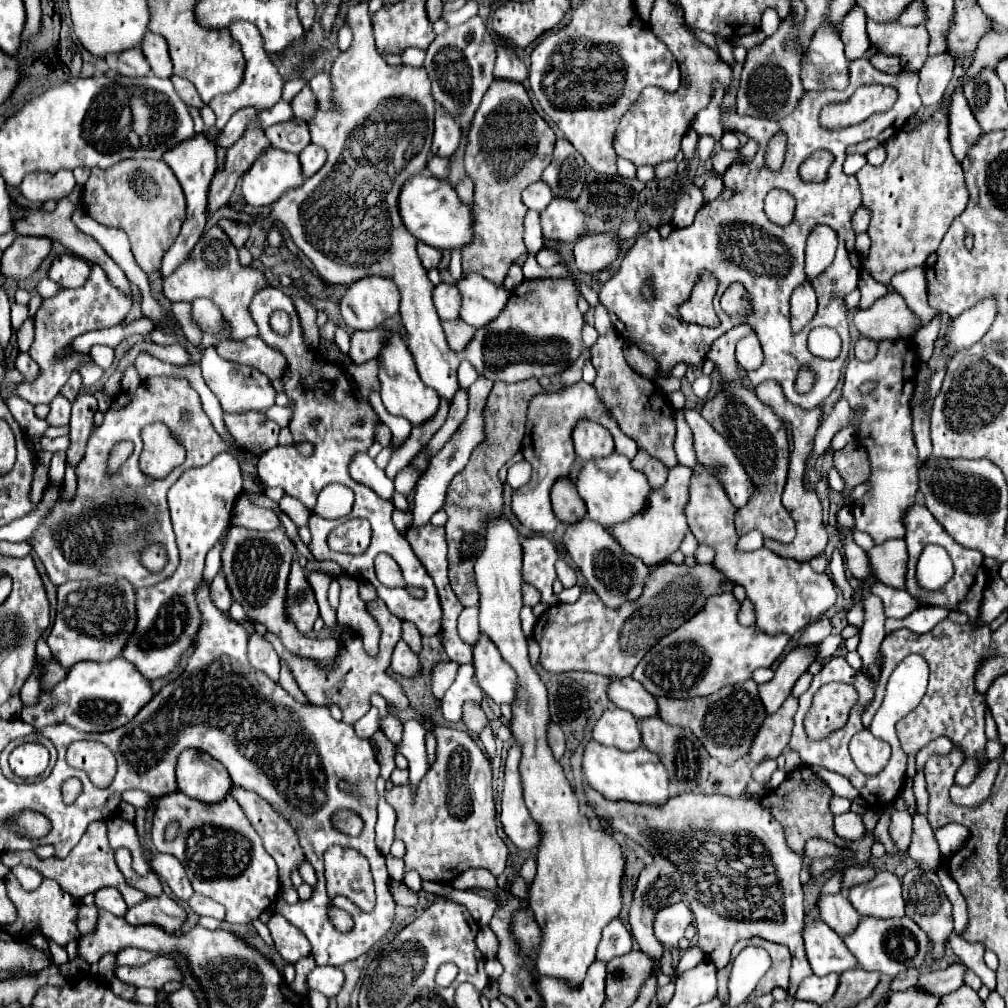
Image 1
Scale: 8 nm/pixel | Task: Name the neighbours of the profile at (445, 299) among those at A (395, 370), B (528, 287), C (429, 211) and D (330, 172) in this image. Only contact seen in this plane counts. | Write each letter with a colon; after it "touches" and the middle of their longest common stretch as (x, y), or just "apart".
A: apart
B: apart
C: apart
D: touches (433, 304)

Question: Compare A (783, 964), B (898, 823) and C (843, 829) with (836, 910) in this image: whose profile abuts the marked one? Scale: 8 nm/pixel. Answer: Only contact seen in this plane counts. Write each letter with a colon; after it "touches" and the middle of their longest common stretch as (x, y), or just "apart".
A: apart
B: apart
C: apart

